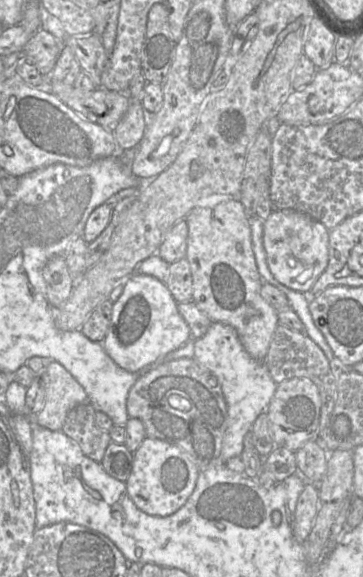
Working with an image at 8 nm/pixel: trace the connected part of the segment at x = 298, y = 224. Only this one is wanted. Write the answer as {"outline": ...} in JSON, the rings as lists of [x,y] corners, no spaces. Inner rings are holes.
{"outline":[[[273,210],[263,222],[263,246],[270,272],[286,287],[308,294],[329,260],[329,229],[296,210]]]}

